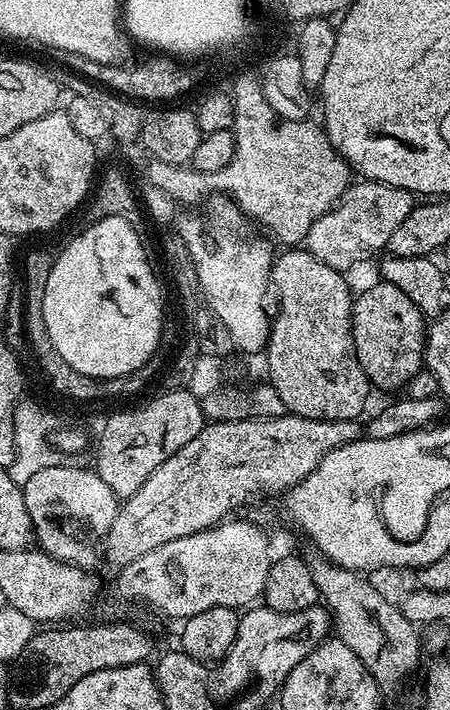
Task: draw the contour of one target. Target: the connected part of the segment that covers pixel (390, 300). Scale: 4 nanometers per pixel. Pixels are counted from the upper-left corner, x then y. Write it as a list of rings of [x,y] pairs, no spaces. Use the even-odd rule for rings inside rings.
[[[377,282],[353,299],[352,337],[358,362],[373,389],[403,389],[425,367],[426,317],[398,286]]]

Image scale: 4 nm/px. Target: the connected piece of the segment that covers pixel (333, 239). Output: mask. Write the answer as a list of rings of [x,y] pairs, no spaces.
[[[361,179],[344,191],[343,196],[310,226],[303,247],[314,258],[326,262],[326,266],[349,270],[355,264],[371,258],[375,252],[384,252],[390,242],[390,234],[406,222],[414,207],[413,193],[379,184],[377,180]]]

